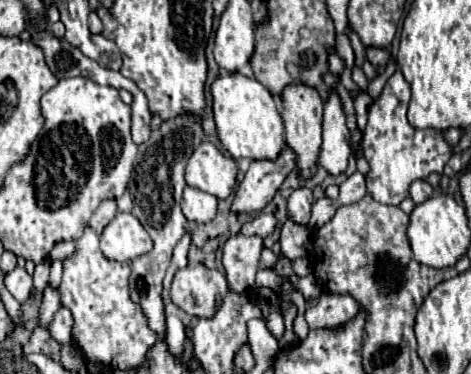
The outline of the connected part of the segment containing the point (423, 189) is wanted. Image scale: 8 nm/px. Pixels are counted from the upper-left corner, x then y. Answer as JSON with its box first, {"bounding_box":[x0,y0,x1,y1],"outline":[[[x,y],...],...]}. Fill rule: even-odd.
{"bounding_box":[410,182,436,204],"outline":[[[413,182],[410,187],[415,191],[415,204],[423,203],[436,194],[436,190],[428,182]]]}

